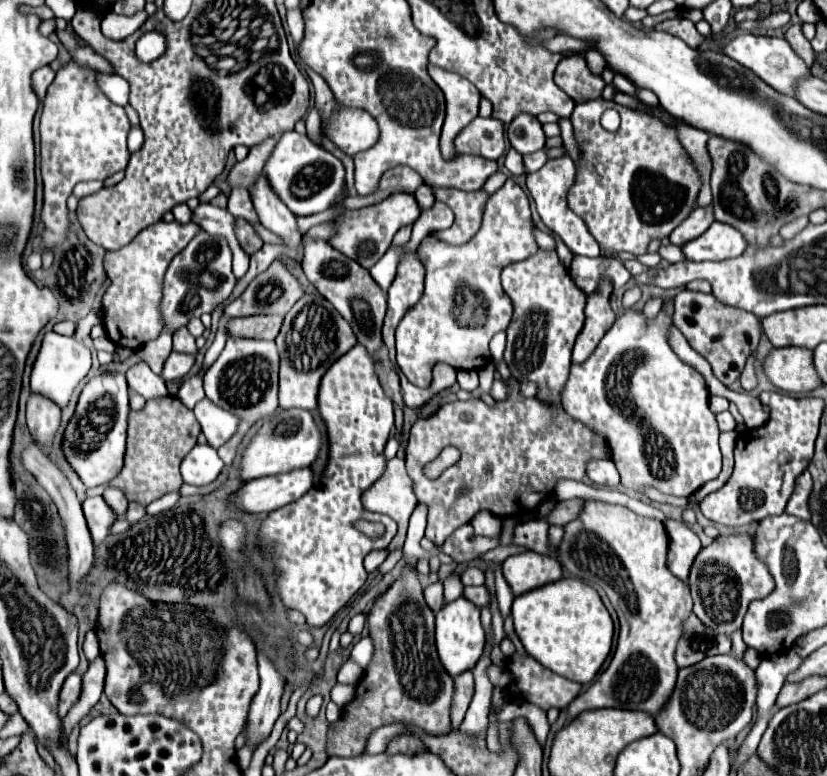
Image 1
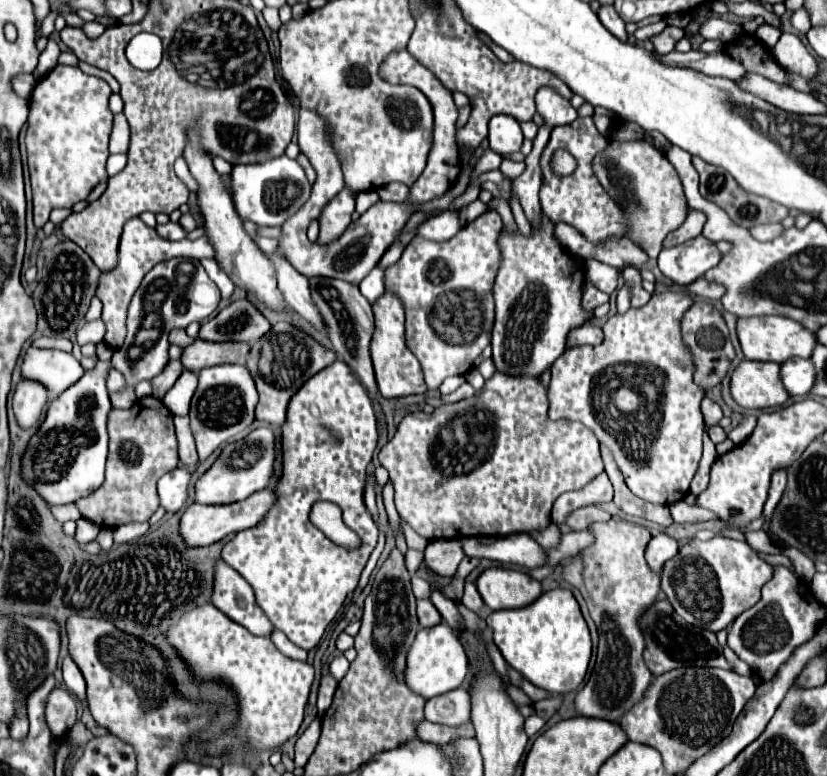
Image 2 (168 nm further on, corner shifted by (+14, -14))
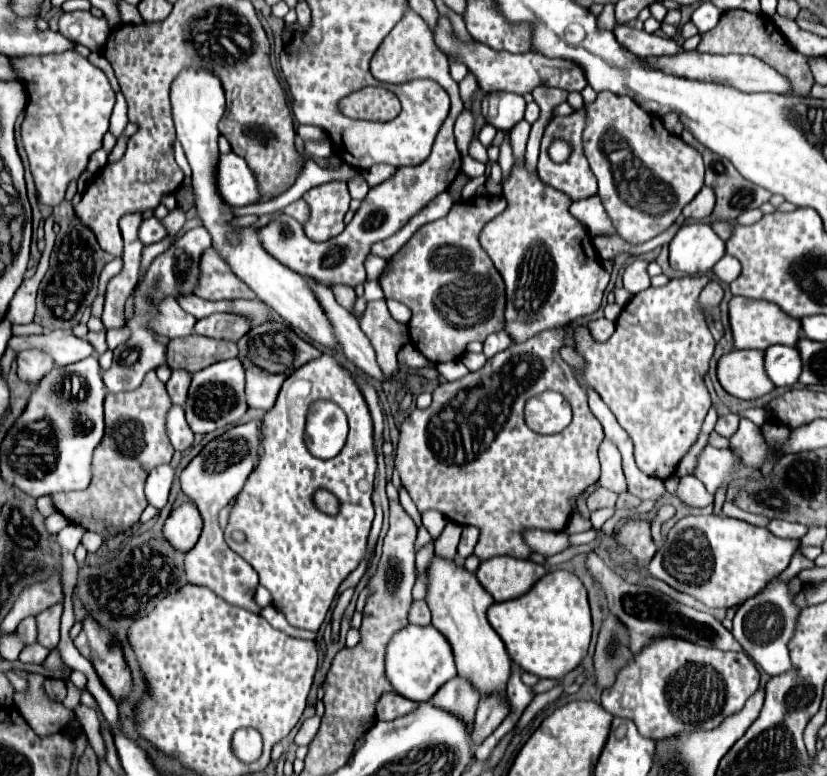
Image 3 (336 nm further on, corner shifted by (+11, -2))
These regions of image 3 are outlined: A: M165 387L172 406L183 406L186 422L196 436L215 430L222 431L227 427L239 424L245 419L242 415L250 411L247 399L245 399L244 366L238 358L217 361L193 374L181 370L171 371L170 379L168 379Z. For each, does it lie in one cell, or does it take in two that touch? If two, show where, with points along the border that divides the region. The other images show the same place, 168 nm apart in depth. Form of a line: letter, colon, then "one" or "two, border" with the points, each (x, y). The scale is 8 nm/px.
A: two, border (192, 374), (187, 390), (183, 405)

